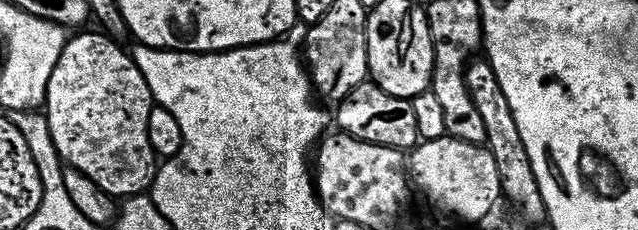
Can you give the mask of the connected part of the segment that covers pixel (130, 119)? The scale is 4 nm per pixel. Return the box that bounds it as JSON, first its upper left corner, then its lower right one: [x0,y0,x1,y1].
[45,32,157,200]

